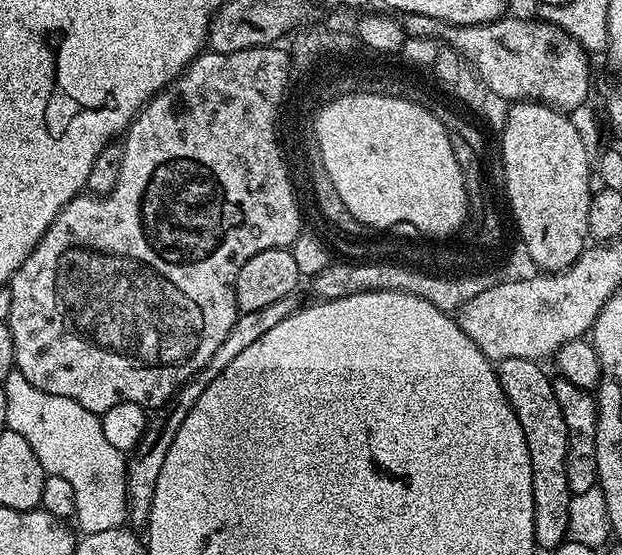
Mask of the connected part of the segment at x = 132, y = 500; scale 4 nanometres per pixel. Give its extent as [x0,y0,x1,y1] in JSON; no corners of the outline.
[128,297,296,524]

